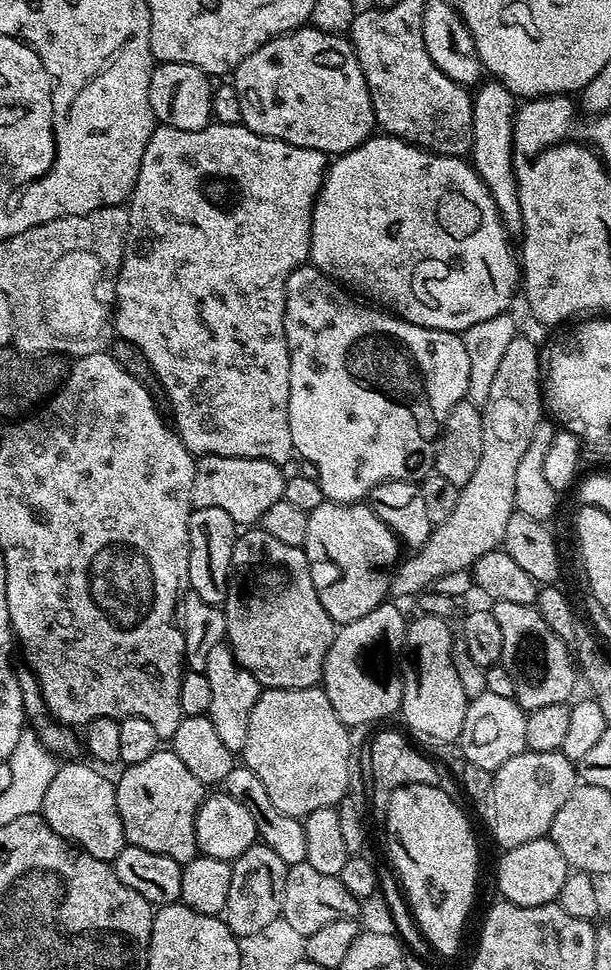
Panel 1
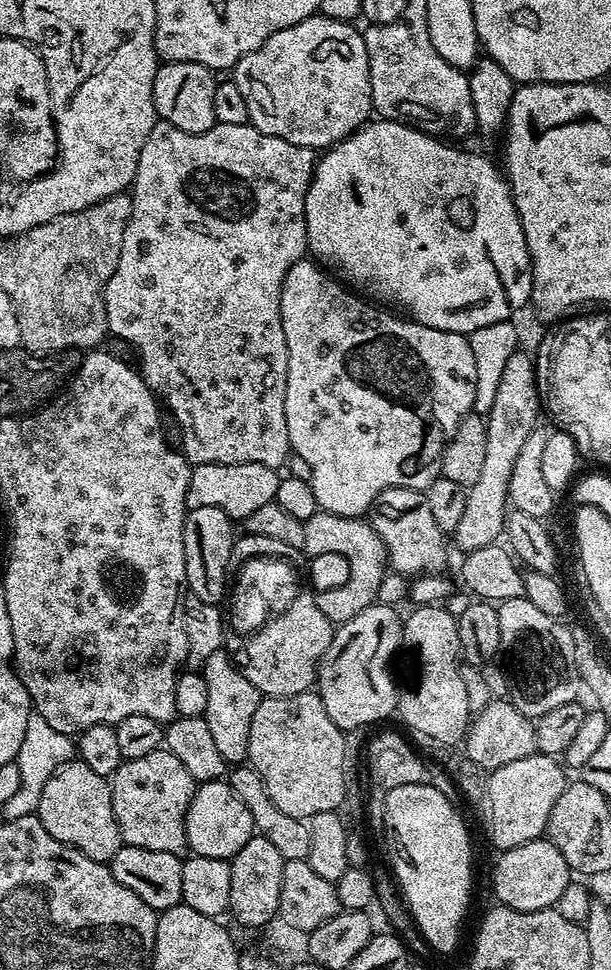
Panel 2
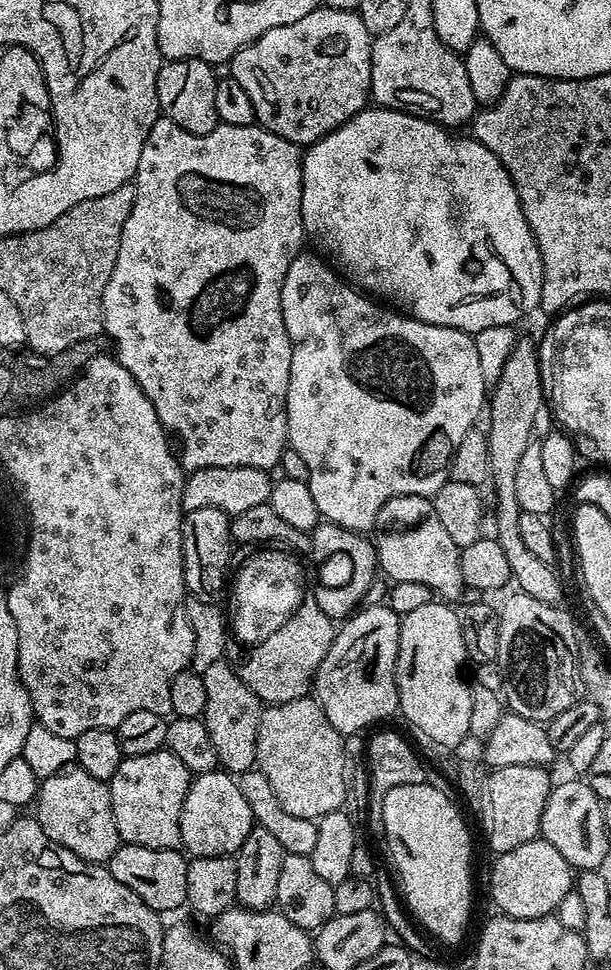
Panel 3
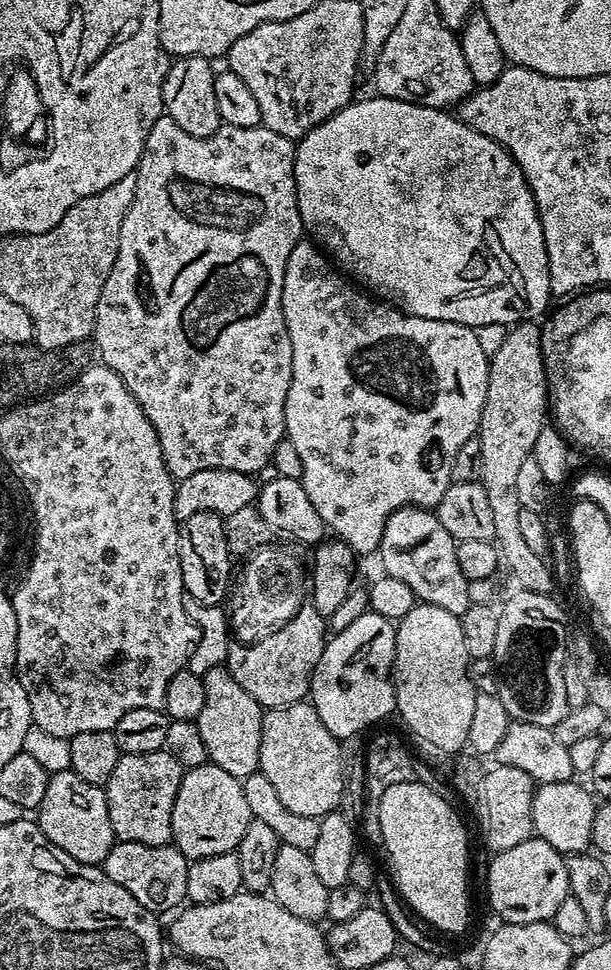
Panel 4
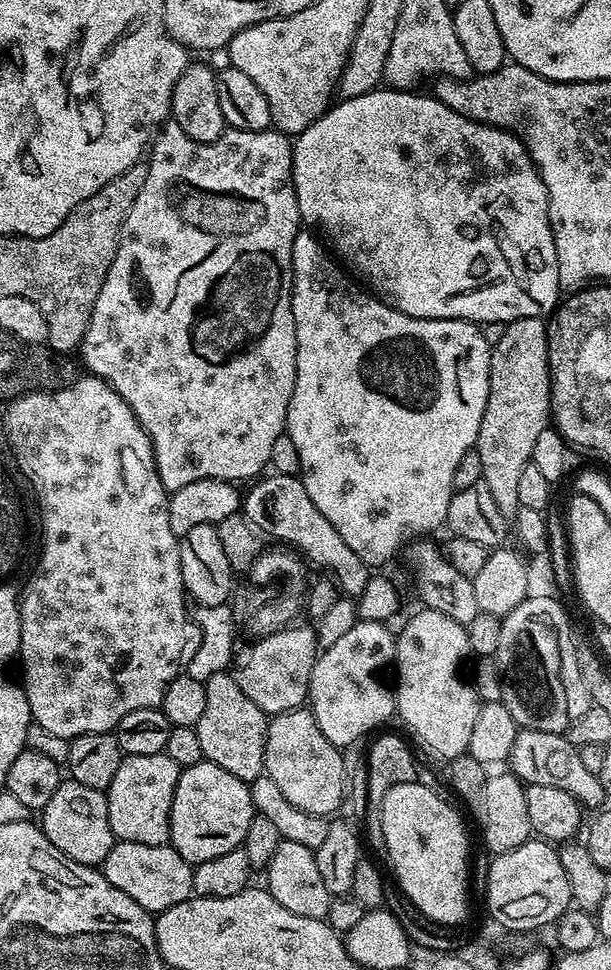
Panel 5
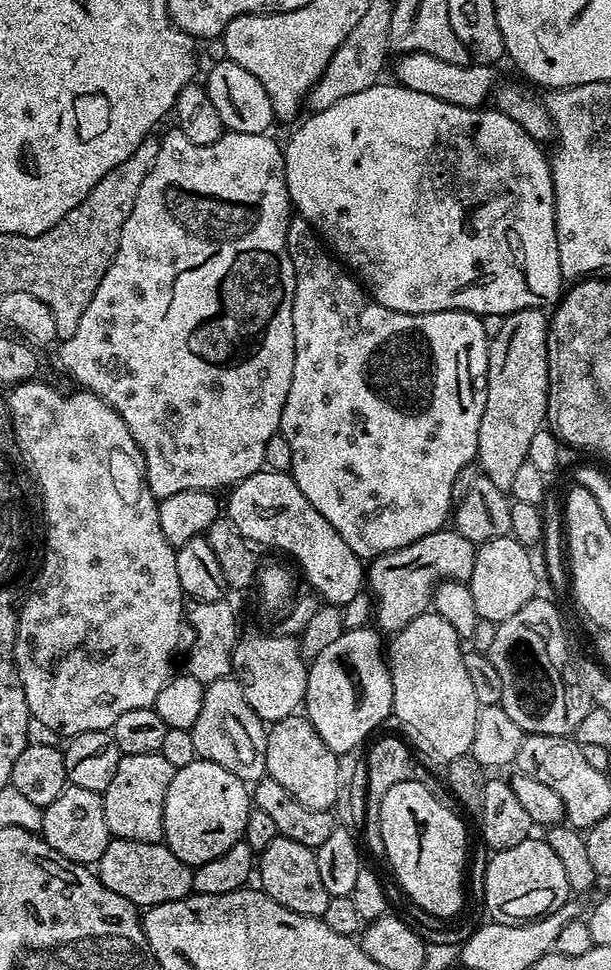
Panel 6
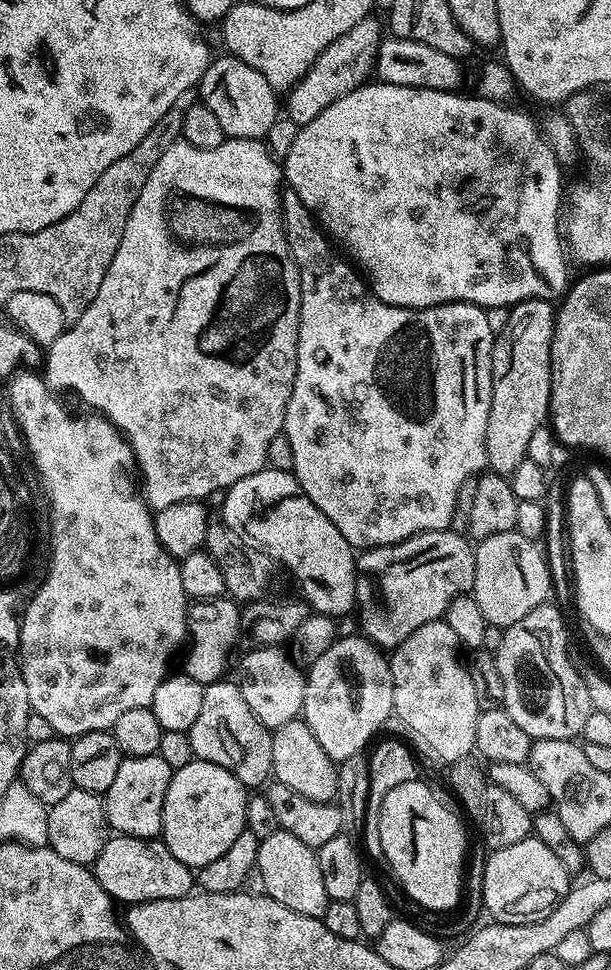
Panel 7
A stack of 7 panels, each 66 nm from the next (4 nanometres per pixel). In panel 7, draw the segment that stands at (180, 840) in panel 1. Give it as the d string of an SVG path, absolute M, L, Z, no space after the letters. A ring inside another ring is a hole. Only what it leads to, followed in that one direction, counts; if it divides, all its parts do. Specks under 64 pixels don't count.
M158 755L125 756L110 790L102 796L109 829L121 836L157 839L164 831L164 803L173 771Z

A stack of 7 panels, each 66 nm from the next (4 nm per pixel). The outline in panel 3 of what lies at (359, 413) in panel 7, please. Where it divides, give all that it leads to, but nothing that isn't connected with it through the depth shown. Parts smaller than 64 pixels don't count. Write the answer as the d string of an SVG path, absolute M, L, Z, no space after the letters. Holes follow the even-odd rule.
M308 250L301 251L294 262L290 262L290 270L286 270L286 278L282 282L282 322L286 322L286 334L290 334L292 347L290 386L286 398L288 443L291 448L298 450L298 455L306 462L310 494L314 494L321 517L327 523L337 524L351 532L368 534L375 529L376 516L388 500L402 495L431 498L438 490L442 490L444 483L450 479L452 455L458 450L462 438L466 438L466 434L477 427L476 419L479 416L481 419L485 411L486 385L478 363L476 342L469 333L457 328L427 324L391 307L381 306L375 299L361 294L351 283L341 279L319 255L316 256L311 256Z

